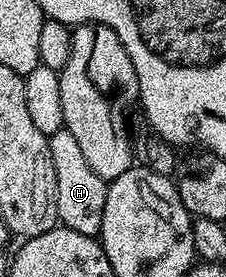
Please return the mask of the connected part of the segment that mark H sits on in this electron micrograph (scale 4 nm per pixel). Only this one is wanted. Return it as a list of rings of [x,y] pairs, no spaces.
[[[65,128],[49,135],[52,152],[52,168],[56,168],[56,208],[61,225],[72,228],[72,232],[84,232],[84,236],[98,236],[102,233],[104,200],[107,182],[88,165],[78,141]]]

